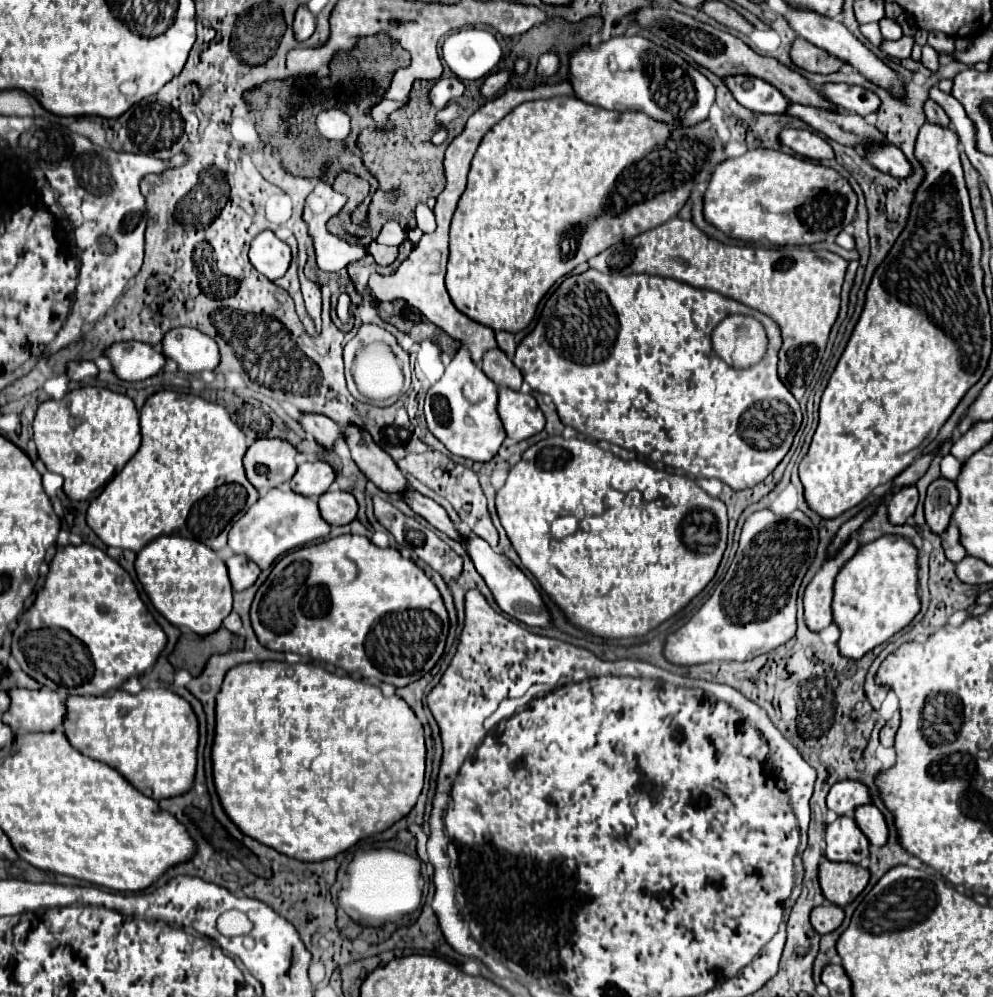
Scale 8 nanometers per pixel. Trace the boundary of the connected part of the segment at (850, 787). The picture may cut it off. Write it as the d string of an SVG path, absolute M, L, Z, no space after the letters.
M839 781L827 795L827 807L837 815L851 815L855 807L871 803L869 789L859 781Z

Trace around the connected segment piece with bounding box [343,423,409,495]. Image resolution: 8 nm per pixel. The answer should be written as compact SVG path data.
M351 423L343 431L343 439L349 445L351 457L357 463L357 467L381 491L385 491L389 495L393 495L393 493L401 495L401 491L409 489L403 473L399 471L399 467L395 465L391 455L381 451L381 447L373 441L369 431L363 431L361 427L355 427Z

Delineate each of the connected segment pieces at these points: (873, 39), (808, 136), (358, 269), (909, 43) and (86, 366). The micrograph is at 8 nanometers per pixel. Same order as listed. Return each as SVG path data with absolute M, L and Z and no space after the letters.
M867 23L861 25L861 33L865 35L865 38L867 38L874 46L880 46L883 37L877 29L877 23Z
M785 129L781 133L781 143L791 147L801 157L807 157L813 161L835 159L835 153L829 147L829 143L823 137L819 137L817 133L807 131L807 129Z
M367 255L367 257L363 257L363 259L355 261L355 263L349 263L347 269L349 269L349 277L353 279L353 283L355 283L355 287L357 287L357 291L359 291L361 295L369 295L367 281L369 281L369 275L371 275L371 273L381 273L381 275L385 275L385 273L391 271L391 267L381 267L381 265L377 265L371 255Z
M903 35L899 41L883 41L883 51L891 57L909 57L911 55L911 49L913 49L913 43L915 43L915 37L913 35Z
M69 361L67 363L67 377L71 381L83 383L83 381L91 381L93 377L97 377L99 369L93 361Z

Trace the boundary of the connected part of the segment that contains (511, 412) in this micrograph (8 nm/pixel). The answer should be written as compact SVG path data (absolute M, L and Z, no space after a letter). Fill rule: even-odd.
M501 389L497 411L507 431L507 437L511 439L523 441L545 427L545 417L537 401L529 393Z

